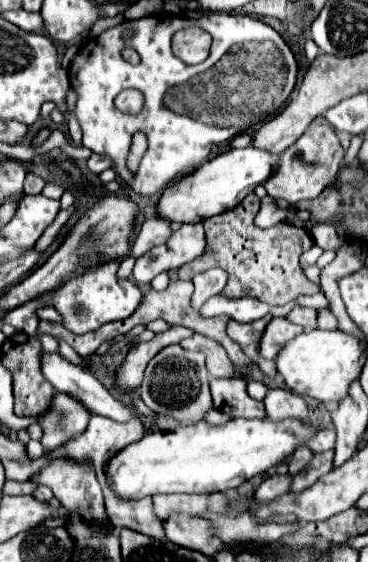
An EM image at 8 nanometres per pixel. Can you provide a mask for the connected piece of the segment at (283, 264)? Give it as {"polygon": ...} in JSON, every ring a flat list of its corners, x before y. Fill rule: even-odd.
{"polygon":[[251,193,235,209,205,219,205,233,209,237,209,251,195,261,179,269,179,279,191,279,195,273,211,267,223,267,229,281,223,289,227,297,253,297,267,305,285,305,297,295,317,295,321,287,311,283,299,267,299,257,313,247,313,239,307,229,299,229,291,223,273,225,261,229,253,223,257,215,257,195]]}

